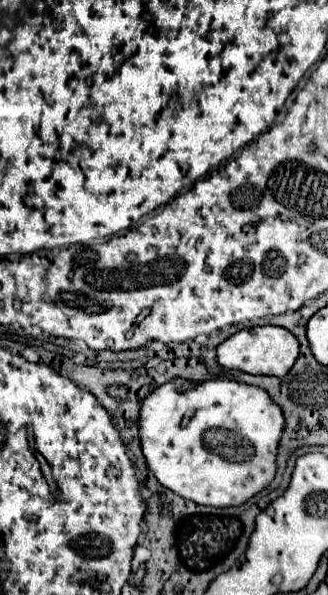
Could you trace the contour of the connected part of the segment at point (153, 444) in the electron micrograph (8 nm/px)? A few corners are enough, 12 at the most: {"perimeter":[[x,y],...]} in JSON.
{"perimeter":[[173,378],[141,400],[165,488],[241,506],[275,476],[263,388]]}

